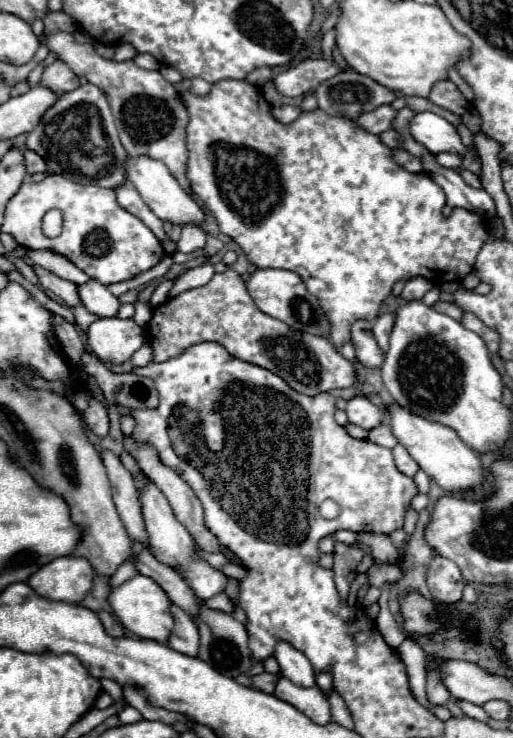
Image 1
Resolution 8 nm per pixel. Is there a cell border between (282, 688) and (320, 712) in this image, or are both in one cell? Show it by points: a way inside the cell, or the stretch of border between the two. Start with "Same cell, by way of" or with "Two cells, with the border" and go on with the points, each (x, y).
Same cell, by way of (303, 698)

